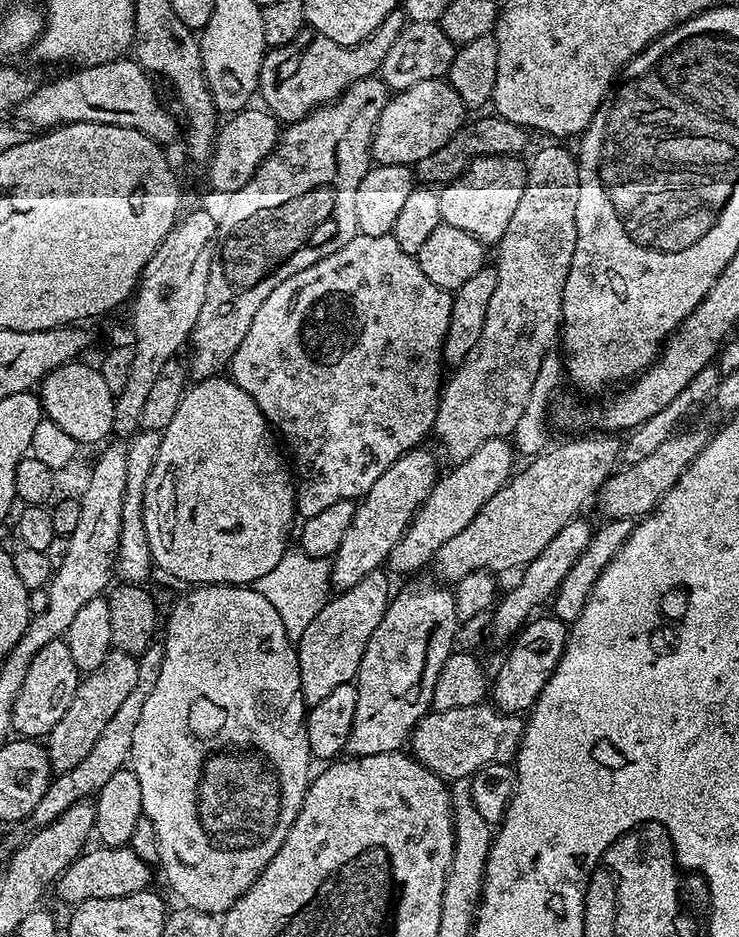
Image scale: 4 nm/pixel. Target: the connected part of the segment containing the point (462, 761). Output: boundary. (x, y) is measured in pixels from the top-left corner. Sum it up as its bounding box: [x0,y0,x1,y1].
[410,702,524,782]

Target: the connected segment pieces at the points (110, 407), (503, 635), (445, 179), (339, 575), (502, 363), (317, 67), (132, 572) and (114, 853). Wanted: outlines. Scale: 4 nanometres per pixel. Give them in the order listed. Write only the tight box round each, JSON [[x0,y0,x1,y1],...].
[[38,362,116,446],[491,517,593,645],[413,114,529,186],[331,447,436,590],[432,142,578,465],[259,10,406,125],[115,428,161,585],[54,846,153,906]]

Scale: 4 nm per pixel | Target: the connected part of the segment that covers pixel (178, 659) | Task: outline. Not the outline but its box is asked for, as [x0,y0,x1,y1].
[130,584,314,914]

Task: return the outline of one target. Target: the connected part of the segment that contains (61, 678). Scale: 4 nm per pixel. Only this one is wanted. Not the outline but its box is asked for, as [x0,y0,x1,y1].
[12,638,82,738]

